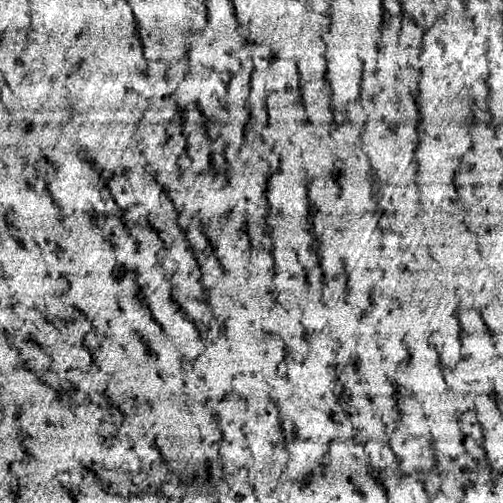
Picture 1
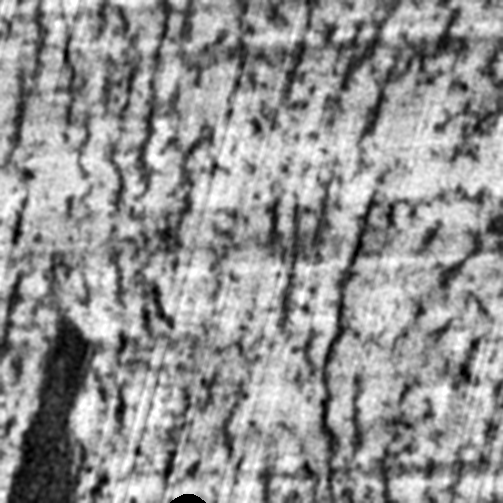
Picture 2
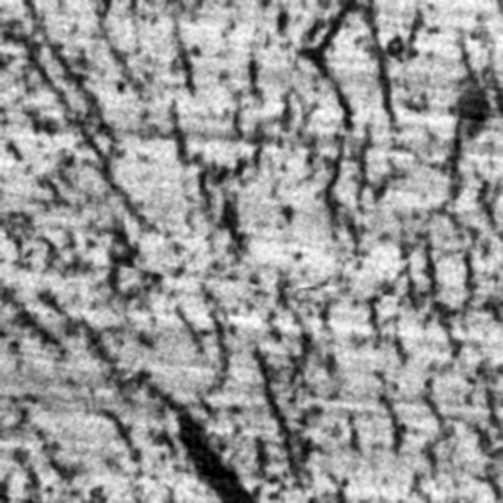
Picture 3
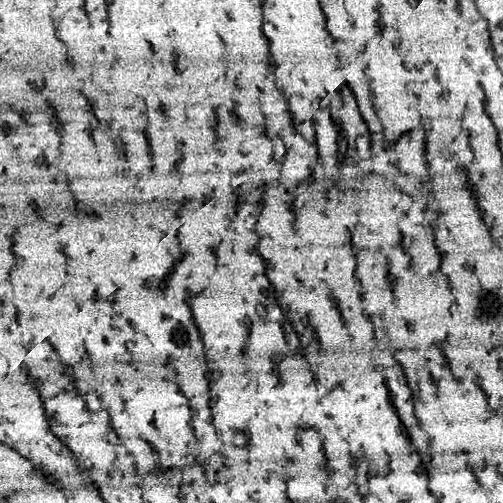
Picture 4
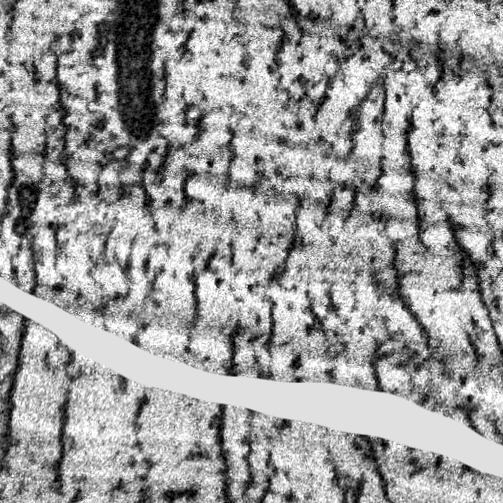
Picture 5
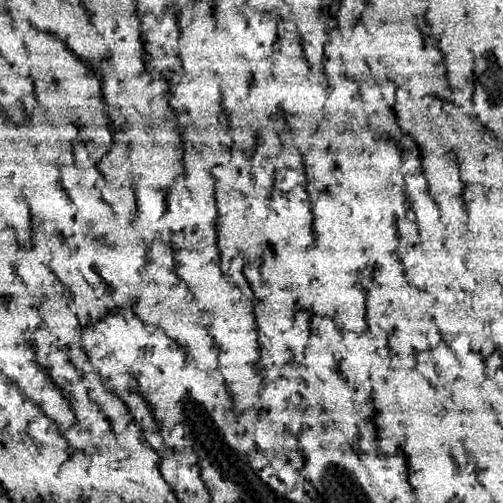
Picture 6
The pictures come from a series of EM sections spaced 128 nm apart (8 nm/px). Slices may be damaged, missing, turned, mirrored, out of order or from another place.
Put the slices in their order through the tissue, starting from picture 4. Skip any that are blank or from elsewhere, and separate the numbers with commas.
4, 6, 3, 1, 2, 5

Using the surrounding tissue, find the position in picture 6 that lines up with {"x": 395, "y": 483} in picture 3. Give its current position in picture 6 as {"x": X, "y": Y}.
{"x": 402, "y": 454}

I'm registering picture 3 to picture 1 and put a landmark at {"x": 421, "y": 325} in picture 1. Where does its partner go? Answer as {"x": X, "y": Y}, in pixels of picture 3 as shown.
{"x": 444, "y": 328}

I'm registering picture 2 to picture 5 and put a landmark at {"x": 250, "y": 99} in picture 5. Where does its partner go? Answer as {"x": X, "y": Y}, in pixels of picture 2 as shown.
{"x": 170, "y": 381}

